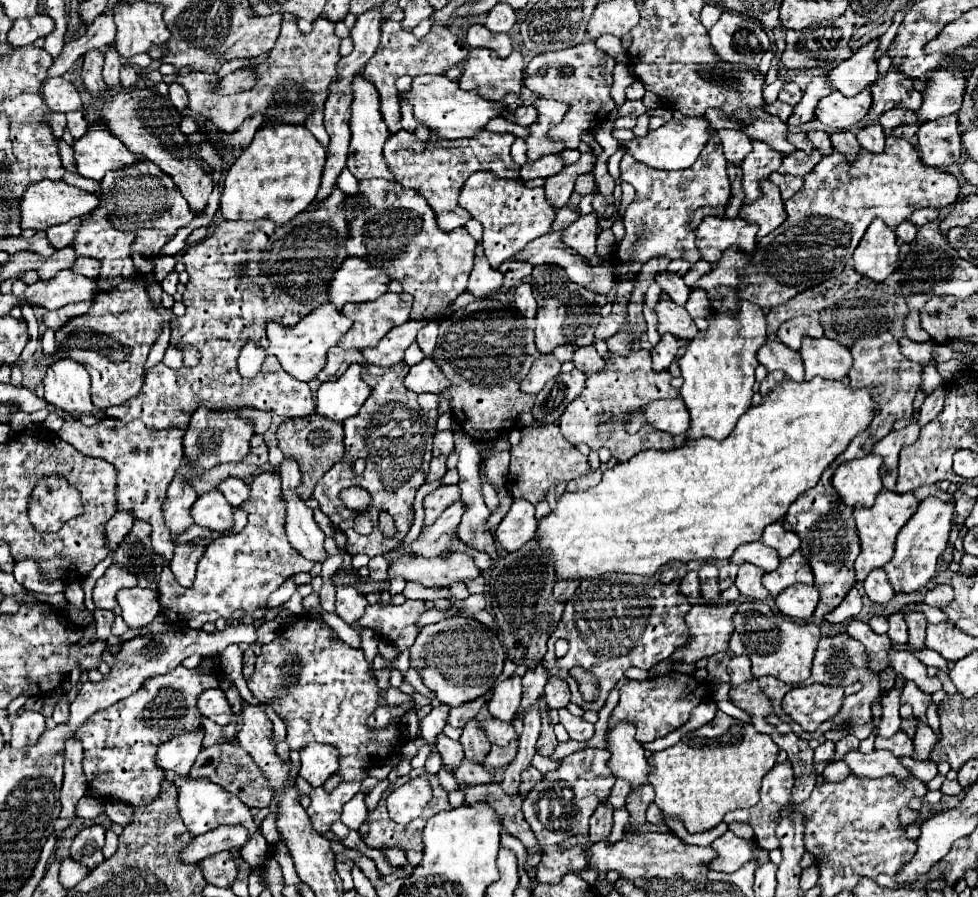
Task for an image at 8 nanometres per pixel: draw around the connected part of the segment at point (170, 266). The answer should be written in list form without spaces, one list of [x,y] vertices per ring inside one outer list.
[[[161,256],[157,262],[155,262],[155,280],[161,282],[169,272],[175,270],[175,258],[173,256]]]

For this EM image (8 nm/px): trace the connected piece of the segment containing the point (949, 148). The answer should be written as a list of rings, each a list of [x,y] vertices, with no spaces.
[[[957,114],[943,116],[919,126],[919,154],[925,166],[945,168],[959,160],[961,140]]]

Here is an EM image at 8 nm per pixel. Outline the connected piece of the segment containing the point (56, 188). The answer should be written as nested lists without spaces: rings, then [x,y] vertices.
[[[39,180],[27,186],[21,202],[19,202],[19,212],[21,212],[21,228],[35,228],[35,230],[45,230],[47,226],[69,222],[75,216],[85,216],[97,208],[99,200],[95,194],[85,192],[81,188],[69,186],[63,180]]]

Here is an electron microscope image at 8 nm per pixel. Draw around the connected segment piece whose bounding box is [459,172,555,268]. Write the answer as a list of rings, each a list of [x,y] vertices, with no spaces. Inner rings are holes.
[[[475,172],[463,184],[459,192],[459,204],[483,226],[483,248],[489,264],[499,268],[503,260],[509,260],[521,252],[533,238],[547,234],[555,220],[553,206],[545,200],[543,188],[527,188],[521,180],[495,178],[489,172]]]

